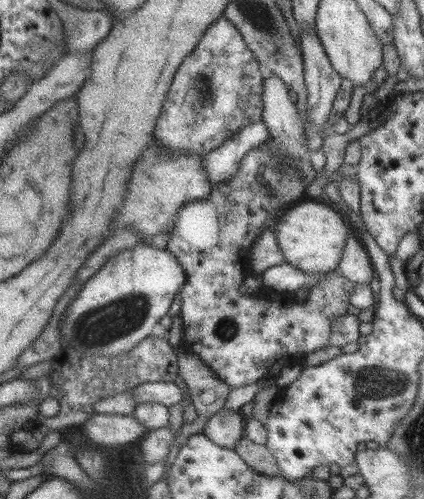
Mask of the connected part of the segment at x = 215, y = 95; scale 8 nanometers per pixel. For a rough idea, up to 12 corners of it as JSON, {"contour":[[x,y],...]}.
{"contour":[[215,20],[177,69],[155,127],[206,155],[262,120],[263,73]]}

